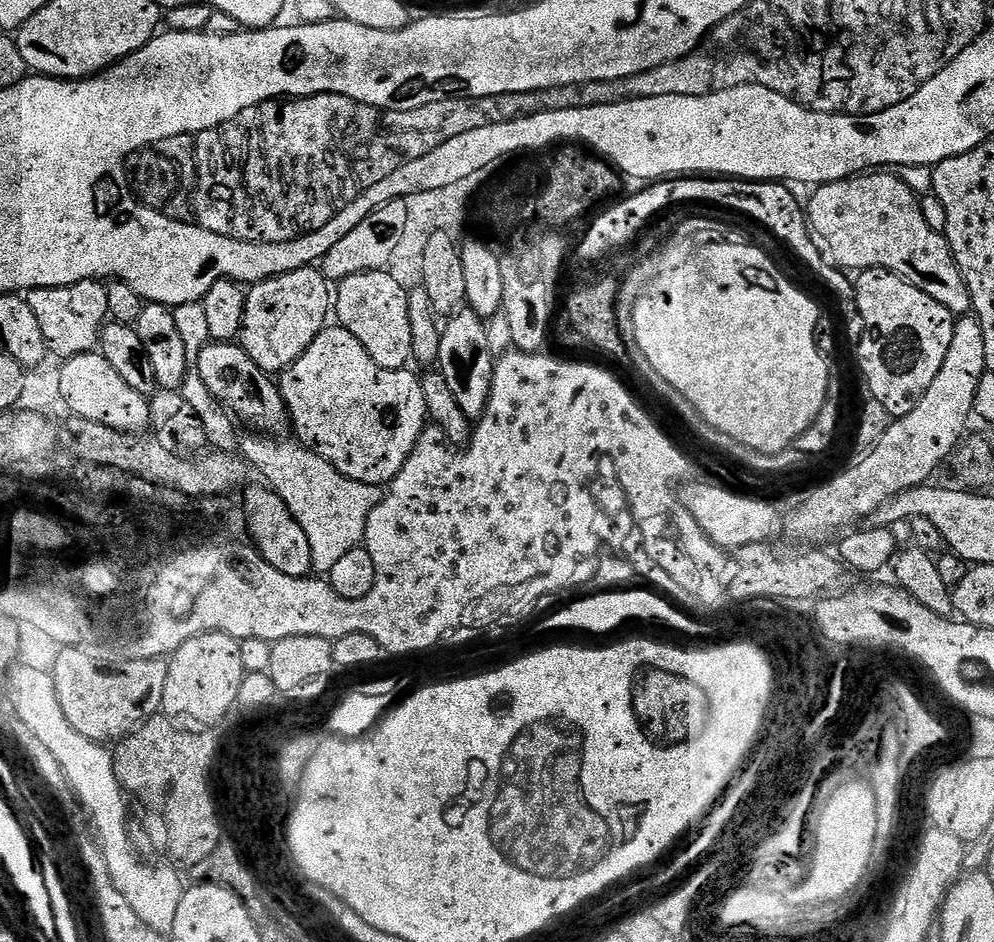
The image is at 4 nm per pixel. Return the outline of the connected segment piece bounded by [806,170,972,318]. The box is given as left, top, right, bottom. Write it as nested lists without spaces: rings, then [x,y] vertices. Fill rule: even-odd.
[[[872,170],[867,174],[849,176],[846,180],[821,184],[813,192],[816,193],[809,198],[808,204],[806,200],[808,227],[837,269],[885,268],[887,272],[898,274],[906,282],[918,286],[918,290],[930,294],[930,298],[942,302],[953,316],[959,318],[972,312],[972,299],[952,256],[947,236],[934,231],[926,222],[920,209],[921,197],[900,180],[899,175],[888,170]]]

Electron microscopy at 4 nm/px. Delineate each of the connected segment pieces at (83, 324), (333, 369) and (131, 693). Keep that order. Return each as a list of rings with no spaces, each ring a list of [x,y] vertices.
[[[83,280],[74,286],[57,288],[31,288],[26,294],[34,318],[38,318],[38,327],[42,329],[42,338],[53,357],[67,358],[97,351],[100,331],[109,319],[107,310],[107,290],[99,280]]]
[[[325,326],[318,334],[318,338],[314,338],[314,342],[304,351],[302,358],[298,358],[298,362],[294,362],[285,372],[279,373],[278,387],[284,399],[284,405],[288,408],[291,431],[296,431],[294,433],[295,439],[303,447],[309,448],[314,454],[318,454],[326,462],[330,462],[330,466],[334,466],[342,474],[367,484],[381,486],[391,484],[393,478],[402,470],[402,466],[406,466],[406,458],[410,458],[418,438],[424,433],[426,421],[428,420],[426,398],[422,394],[420,376],[417,373],[412,373],[412,370],[408,368],[386,370],[382,366],[378,366],[378,362],[374,362],[374,358],[370,358],[370,354],[366,354],[366,346],[362,346],[362,342],[358,342],[358,338],[354,338],[354,334],[350,334],[350,330],[339,326]]]
[[[80,646],[61,647],[50,669],[62,711],[70,726],[83,738],[105,746],[125,740],[161,711],[167,667],[154,668],[158,666],[146,666],[144,662],[136,661],[119,665],[118,670],[109,670],[93,659],[91,651],[83,650]]]

